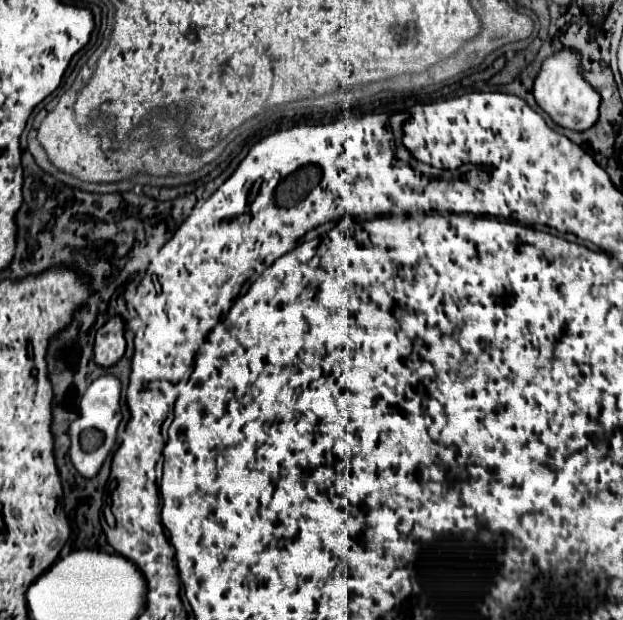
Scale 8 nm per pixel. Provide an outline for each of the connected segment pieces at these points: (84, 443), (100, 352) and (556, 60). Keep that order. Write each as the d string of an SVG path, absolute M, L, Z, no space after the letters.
M111 375L99 377L97 381L93 381L89 385L89 389L85 391L85 395L81 399L79 419L75 419L69 425L69 439L71 439L69 457L71 457L71 463L77 469L77 473L85 479L93 479L99 473L105 457L109 455L109 451L115 443L117 425L121 421L121 411L119 411L119 397L121 395L119 393L121 393L119 379L115 379Z
M111 317L99 331L95 339L93 359L99 367L115 365L125 353L125 337L123 337L125 323L121 317Z
M563 49L549 57L539 77L535 79L533 95L537 105L559 125L571 131L587 131L599 119L599 93L581 75L581 55L573 49Z

